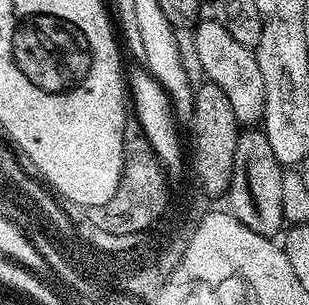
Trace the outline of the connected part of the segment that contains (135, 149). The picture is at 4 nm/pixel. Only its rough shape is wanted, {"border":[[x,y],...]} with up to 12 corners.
{"border":[[125,118],[125,179],[100,209],[103,229],[133,232],[165,200],[161,161],[143,123]]}

